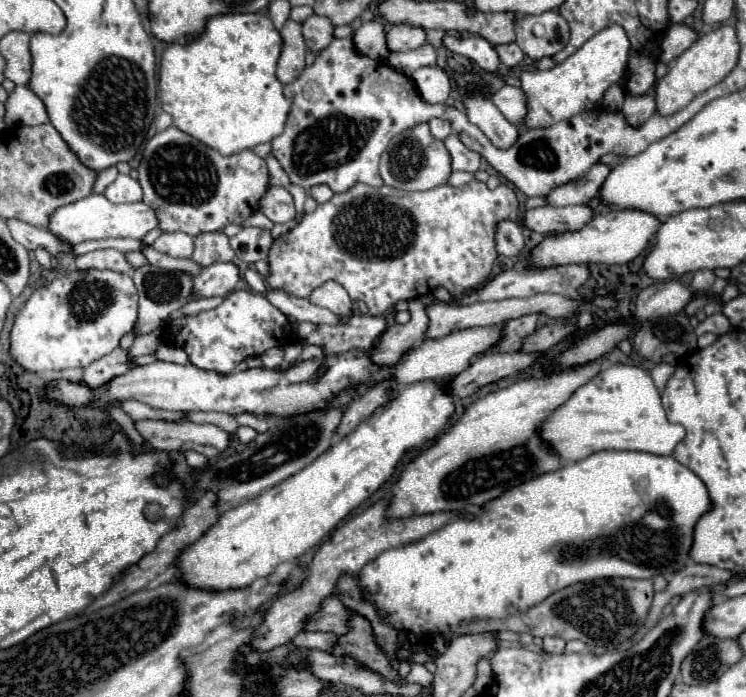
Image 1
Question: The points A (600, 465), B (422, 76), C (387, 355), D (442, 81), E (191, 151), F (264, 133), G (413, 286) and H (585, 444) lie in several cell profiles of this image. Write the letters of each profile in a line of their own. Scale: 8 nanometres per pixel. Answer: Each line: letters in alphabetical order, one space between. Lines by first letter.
A
B D
C
E
F
G
H

